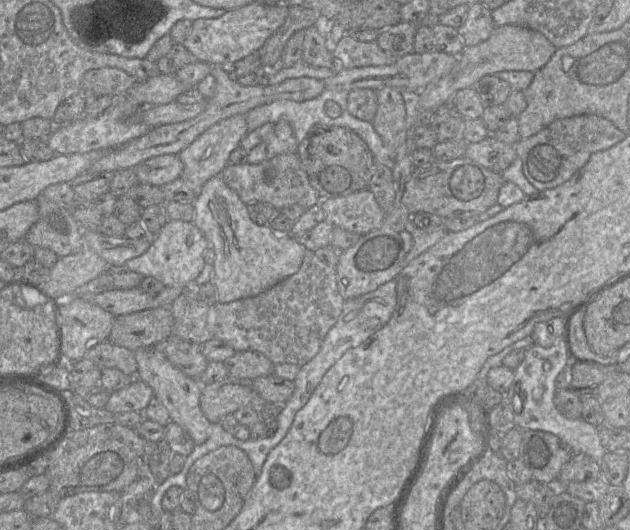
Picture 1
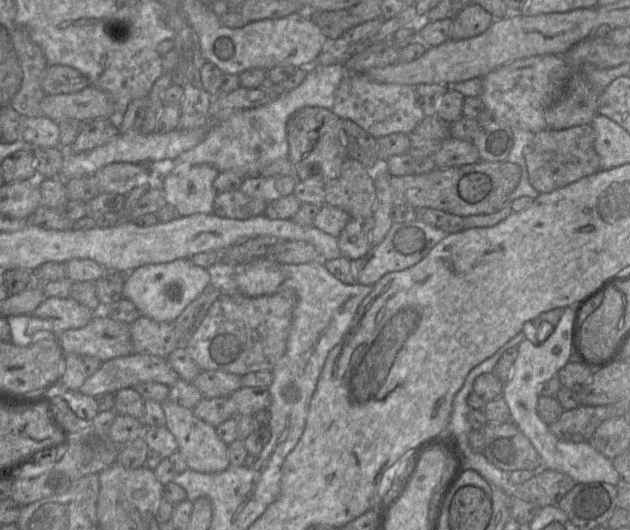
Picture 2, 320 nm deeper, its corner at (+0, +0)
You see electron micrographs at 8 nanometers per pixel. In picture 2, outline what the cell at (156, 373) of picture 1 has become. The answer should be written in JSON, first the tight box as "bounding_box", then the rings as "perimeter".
{"bounding_box":[161,399,230,473],"perimeter":[[[168,399],[161,402],[166,418],[166,428],[178,443],[178,452],[189,469],[200,473],[217,473],[230,467],[228,445],[216,434],[215,427],[197,418],[192,409],[182,407]]]}

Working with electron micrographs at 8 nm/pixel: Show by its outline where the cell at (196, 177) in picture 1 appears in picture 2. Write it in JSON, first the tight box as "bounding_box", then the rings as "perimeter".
{"bounding_box":[161,164,218,217],"perimeter":[[[208,164],[194,165],[179,173],[165,170],[161,190],[166,204],[173,206],[181,217],[213,213],[217,194],[213,183],[218,173]]]}

